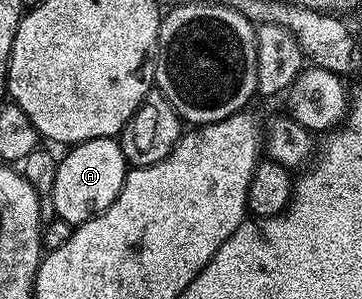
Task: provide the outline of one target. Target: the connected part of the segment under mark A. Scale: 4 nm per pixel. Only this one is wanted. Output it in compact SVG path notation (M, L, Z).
M113 137L81 141L64 153L67 154L58 158L57 179L50 196L55 204L55 215L74 227L111 206L113 199L119 197L129 166L122 144Z

